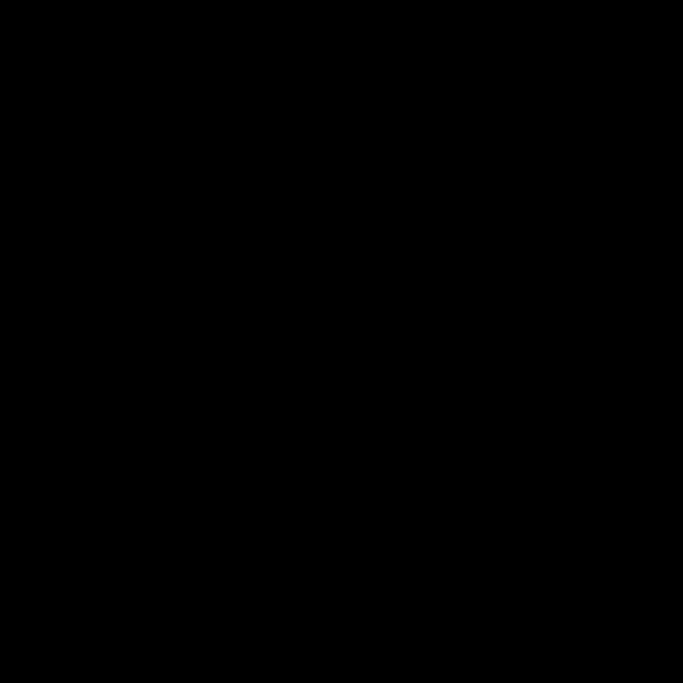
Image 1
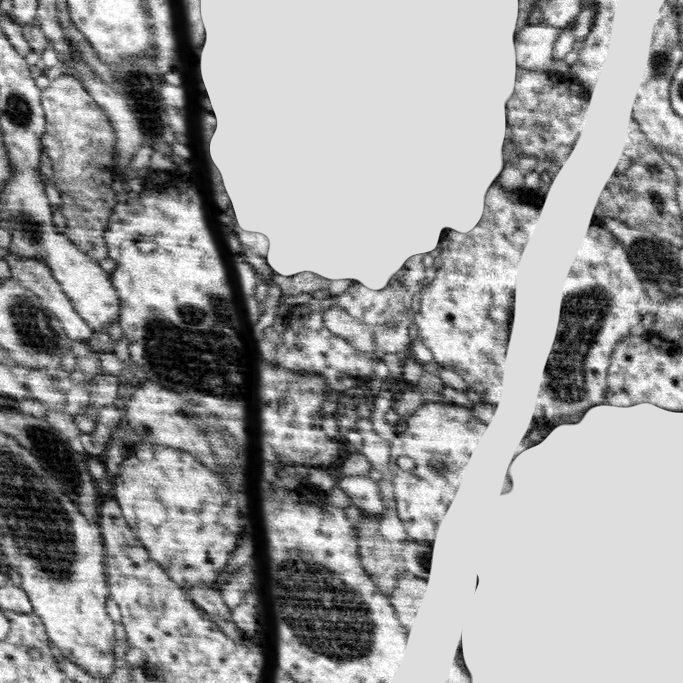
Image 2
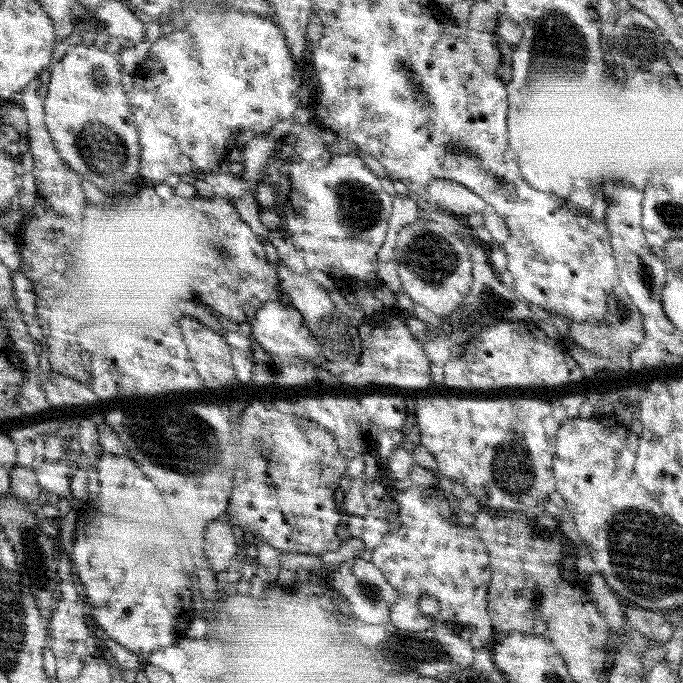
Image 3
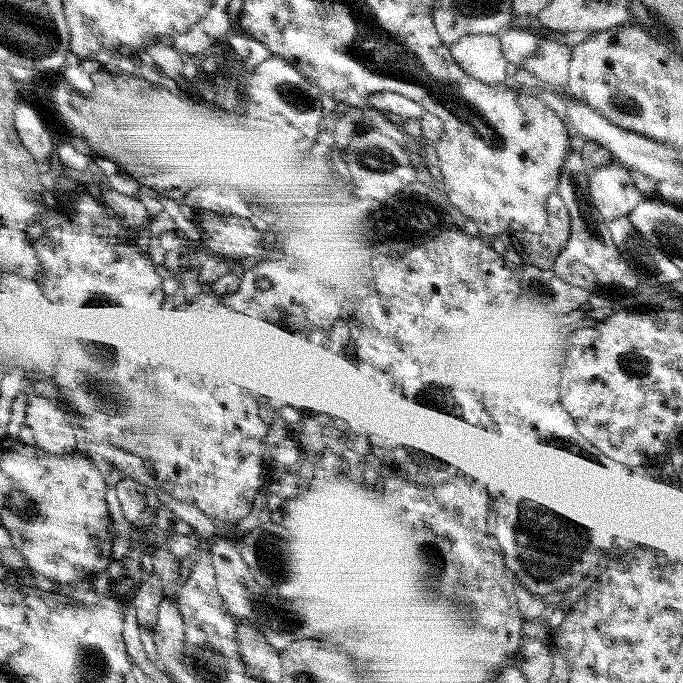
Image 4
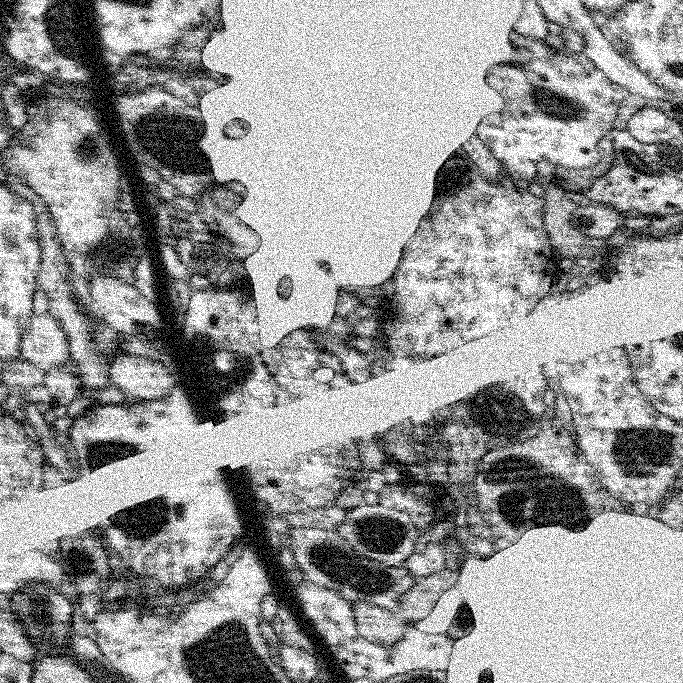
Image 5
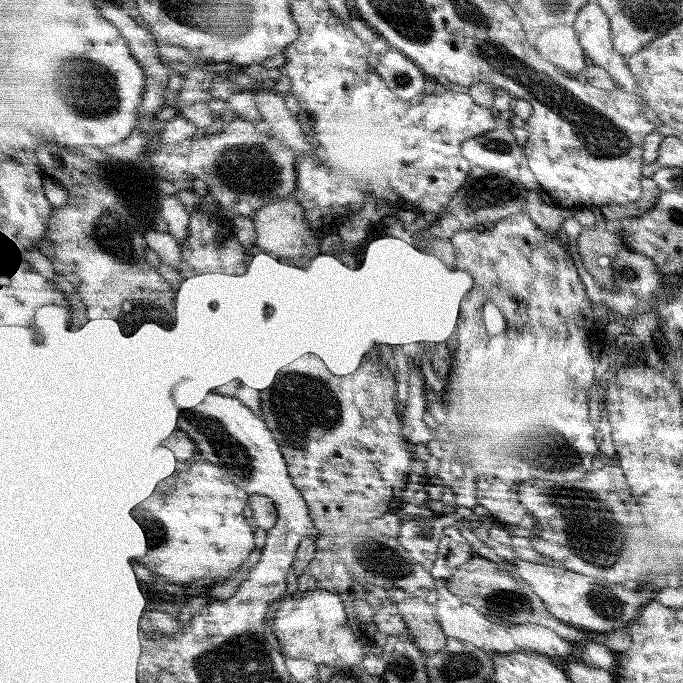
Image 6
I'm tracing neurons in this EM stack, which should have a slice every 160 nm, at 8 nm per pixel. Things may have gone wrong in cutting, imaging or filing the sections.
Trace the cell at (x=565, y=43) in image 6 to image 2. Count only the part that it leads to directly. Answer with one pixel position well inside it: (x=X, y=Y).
(x=533, y=50)

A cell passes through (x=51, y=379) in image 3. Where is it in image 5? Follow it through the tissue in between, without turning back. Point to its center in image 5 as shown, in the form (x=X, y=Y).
(x=206, y=651)

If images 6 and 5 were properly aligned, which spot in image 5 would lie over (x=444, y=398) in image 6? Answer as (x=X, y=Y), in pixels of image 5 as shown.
(x=381, y=326)

